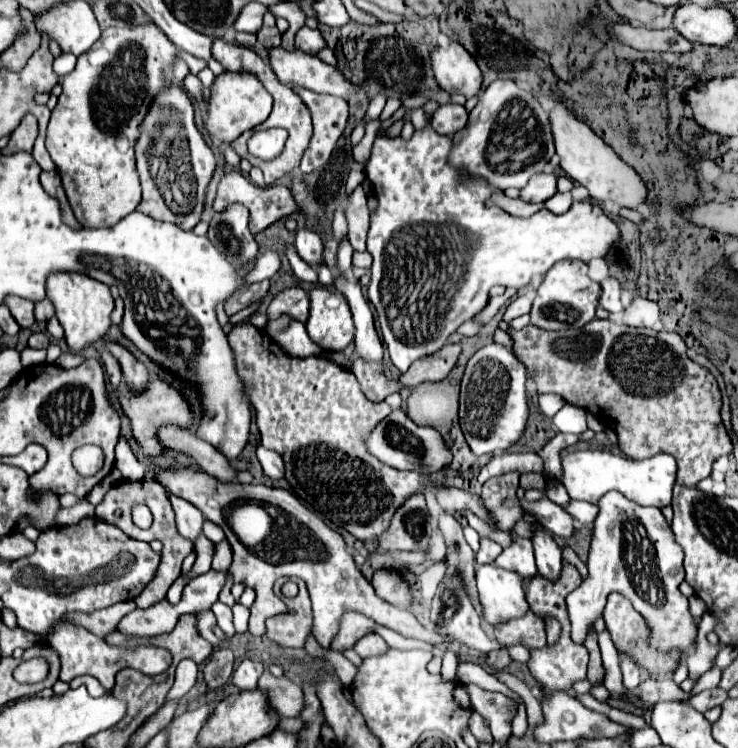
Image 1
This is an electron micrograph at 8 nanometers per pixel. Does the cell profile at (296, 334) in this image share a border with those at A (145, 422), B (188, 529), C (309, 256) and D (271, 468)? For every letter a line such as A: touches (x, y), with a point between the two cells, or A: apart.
A: apart
B: apart
C: apart
D: apart

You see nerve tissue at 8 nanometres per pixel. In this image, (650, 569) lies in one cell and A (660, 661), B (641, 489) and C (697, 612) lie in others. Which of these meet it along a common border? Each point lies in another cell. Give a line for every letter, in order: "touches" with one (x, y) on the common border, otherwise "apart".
A: touches (643, 620)
B: touches (629, 499)
C: touches (689, 609)

